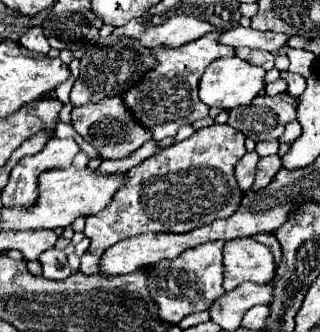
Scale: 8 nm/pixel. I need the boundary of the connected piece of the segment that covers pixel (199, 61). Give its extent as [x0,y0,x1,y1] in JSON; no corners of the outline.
[121,33,235,141]

